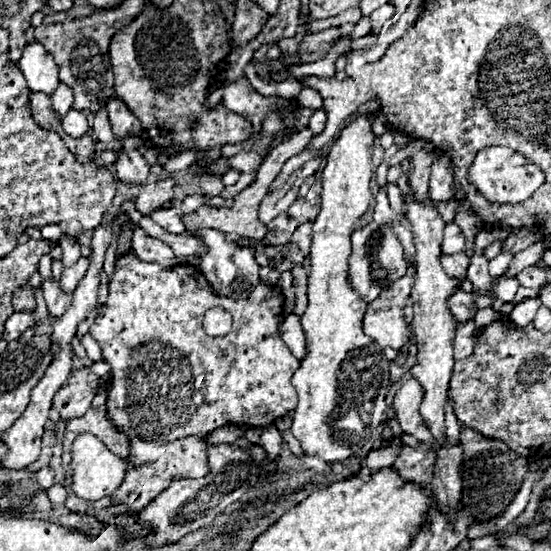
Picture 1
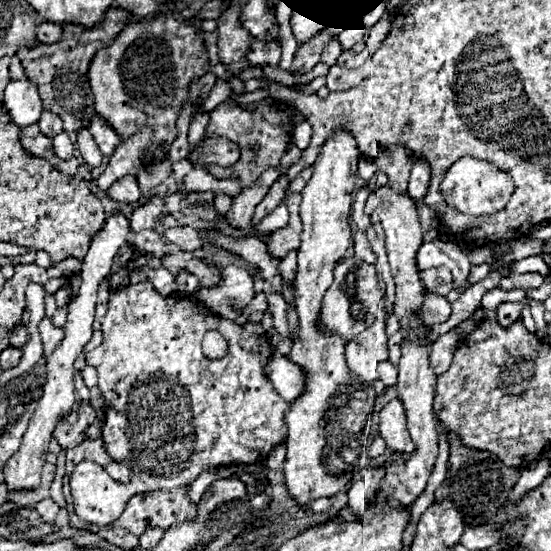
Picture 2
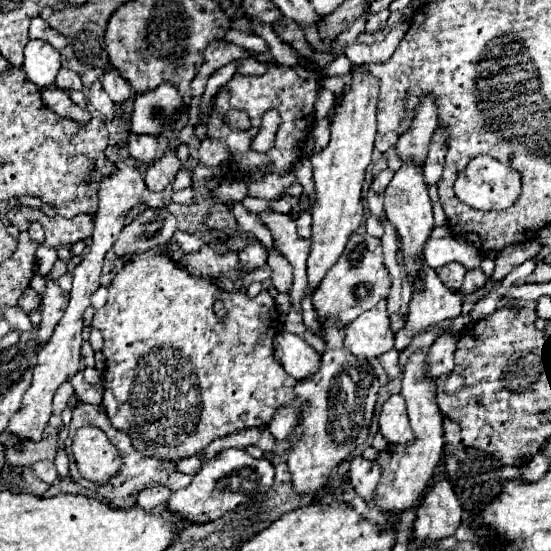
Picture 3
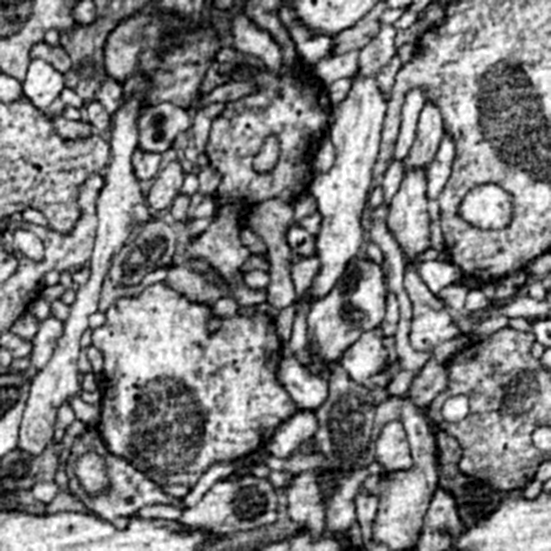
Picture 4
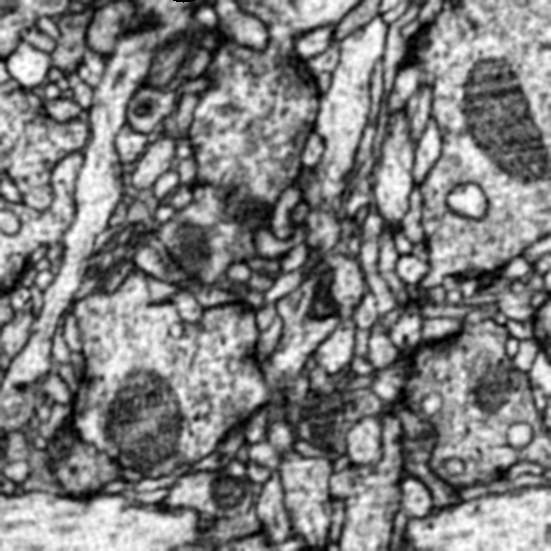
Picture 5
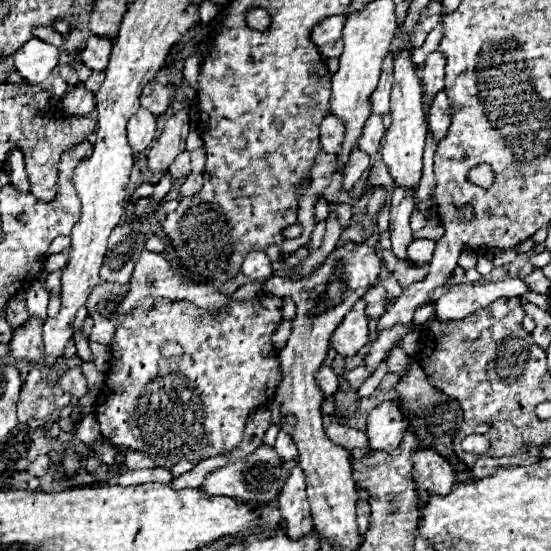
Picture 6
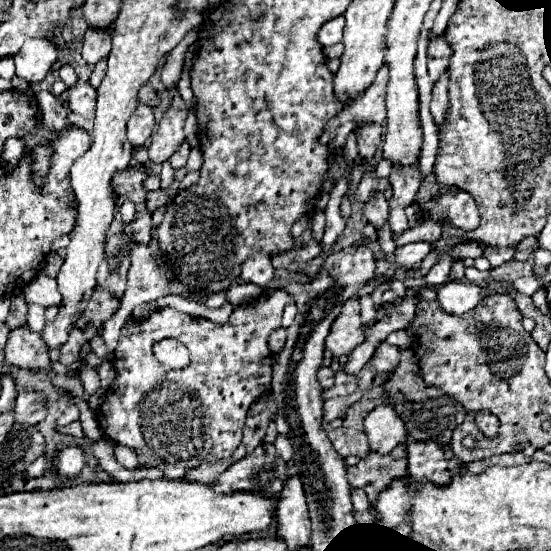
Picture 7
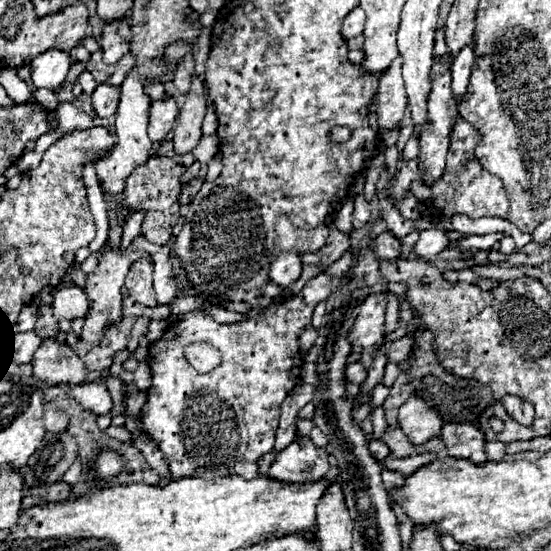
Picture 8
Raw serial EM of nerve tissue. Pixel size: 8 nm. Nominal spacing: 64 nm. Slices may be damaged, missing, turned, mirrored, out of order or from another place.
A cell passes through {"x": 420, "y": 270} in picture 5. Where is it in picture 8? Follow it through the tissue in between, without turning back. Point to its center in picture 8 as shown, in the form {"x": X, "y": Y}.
{"x": 432, "y": 243}

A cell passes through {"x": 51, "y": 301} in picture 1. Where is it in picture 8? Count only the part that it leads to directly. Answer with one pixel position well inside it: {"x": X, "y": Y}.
{"x": 57, "y": 362}

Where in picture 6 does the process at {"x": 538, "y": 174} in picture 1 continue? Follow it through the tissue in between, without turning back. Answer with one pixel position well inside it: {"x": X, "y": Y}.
{"x": 482, "y": 176}

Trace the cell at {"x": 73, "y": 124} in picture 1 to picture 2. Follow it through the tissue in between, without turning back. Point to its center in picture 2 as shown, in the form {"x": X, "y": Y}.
{"x": 63, "y": 148}

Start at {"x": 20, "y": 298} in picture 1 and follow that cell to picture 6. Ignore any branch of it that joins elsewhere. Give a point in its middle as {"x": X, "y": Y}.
{"x": 16, "y": 314}

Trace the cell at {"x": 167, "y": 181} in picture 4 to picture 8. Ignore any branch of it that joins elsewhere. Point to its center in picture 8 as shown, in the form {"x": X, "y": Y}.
{"x": 189, "y": 132}

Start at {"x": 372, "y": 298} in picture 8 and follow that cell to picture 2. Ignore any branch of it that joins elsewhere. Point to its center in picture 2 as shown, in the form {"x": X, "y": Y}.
{"x": 368, "y": 354}

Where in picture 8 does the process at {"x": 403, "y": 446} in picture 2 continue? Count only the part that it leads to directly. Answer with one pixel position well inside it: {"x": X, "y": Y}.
{"x": 421, "y": 423}

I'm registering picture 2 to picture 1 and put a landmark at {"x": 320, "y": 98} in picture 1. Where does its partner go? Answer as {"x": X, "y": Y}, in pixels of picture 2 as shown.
{"x": 307, "y": 116}

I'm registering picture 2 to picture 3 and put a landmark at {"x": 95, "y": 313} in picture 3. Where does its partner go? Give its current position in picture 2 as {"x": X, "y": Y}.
{"x": 87, "y": 351}

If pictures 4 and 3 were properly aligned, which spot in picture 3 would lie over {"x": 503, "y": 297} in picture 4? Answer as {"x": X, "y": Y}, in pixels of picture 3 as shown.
{"x": 501, "y": 272}

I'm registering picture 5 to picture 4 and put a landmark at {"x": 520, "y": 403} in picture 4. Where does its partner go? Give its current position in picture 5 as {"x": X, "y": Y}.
{"x": 497, "y": 401}

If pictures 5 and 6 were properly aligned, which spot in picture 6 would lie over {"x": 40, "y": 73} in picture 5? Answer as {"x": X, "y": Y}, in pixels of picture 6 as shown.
{"x": 50, "y": 69}

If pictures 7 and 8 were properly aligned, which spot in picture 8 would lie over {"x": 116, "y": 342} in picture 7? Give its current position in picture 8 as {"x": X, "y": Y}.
{"x": 148, "y": 344}

